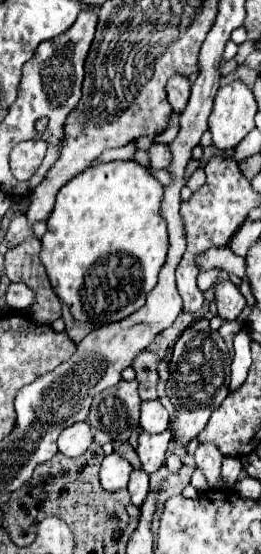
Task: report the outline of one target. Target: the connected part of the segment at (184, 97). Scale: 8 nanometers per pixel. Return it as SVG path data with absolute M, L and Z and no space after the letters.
M170 77L168 79L168 101L172 105L174 111L182 113L186 103L188 103L188 97L190 97L190 79L188 77Z

